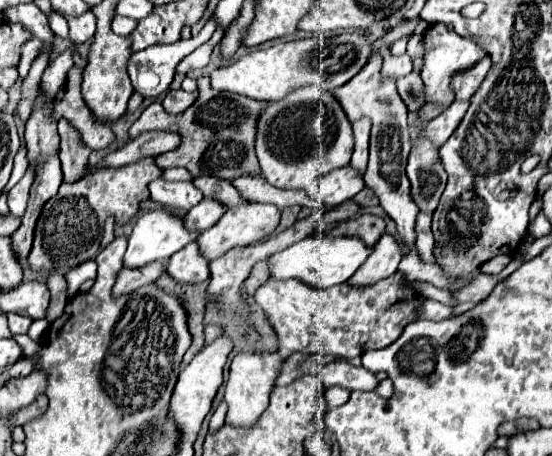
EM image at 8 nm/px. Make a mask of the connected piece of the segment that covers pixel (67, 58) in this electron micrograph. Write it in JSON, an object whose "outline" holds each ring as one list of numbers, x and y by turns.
{"outline":[[64,51,54,61,50,61,46,71,42,73,42,89,46,91,46,95,50,99,54,99,56,91,60,89,60,85,64,85,66,73,70,71,72,65,74,65,72,63,72,51]]}

